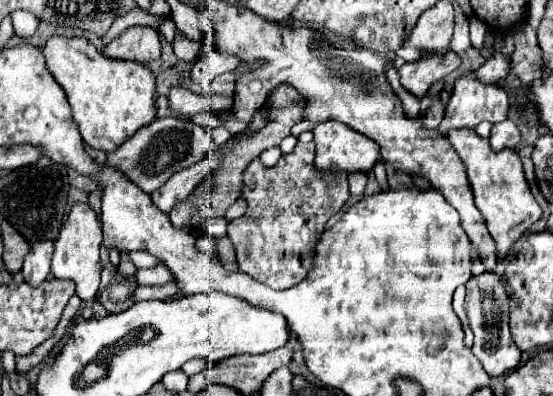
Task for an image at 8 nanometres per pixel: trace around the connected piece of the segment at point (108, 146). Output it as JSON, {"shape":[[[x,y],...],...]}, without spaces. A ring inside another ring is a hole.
{"shape":[[[52,37],[48,39],[48,43],[44,45],[44,57],[46,57],[46,65],[50,69],[50,73],[54,75],[54,79],[60,83],[60,87],[66,91],[68,103],[72,107],[72,115],[74,121],[80,127],[80,133],[84,137],[84,141],[94,147],[100,149],[104,153],[112,153],[114,149],[118,149],[128,137],[132,137],[138,129],[150,125],[150,121],[156,119],[156,77],[152,75],[152,71],[148,67],[144,67],[142,63],[130,63],[130,61],[114,61],[114,59],[106,59],[92,43],[88,43],[86,39],[68,39],[68,37]]]}

